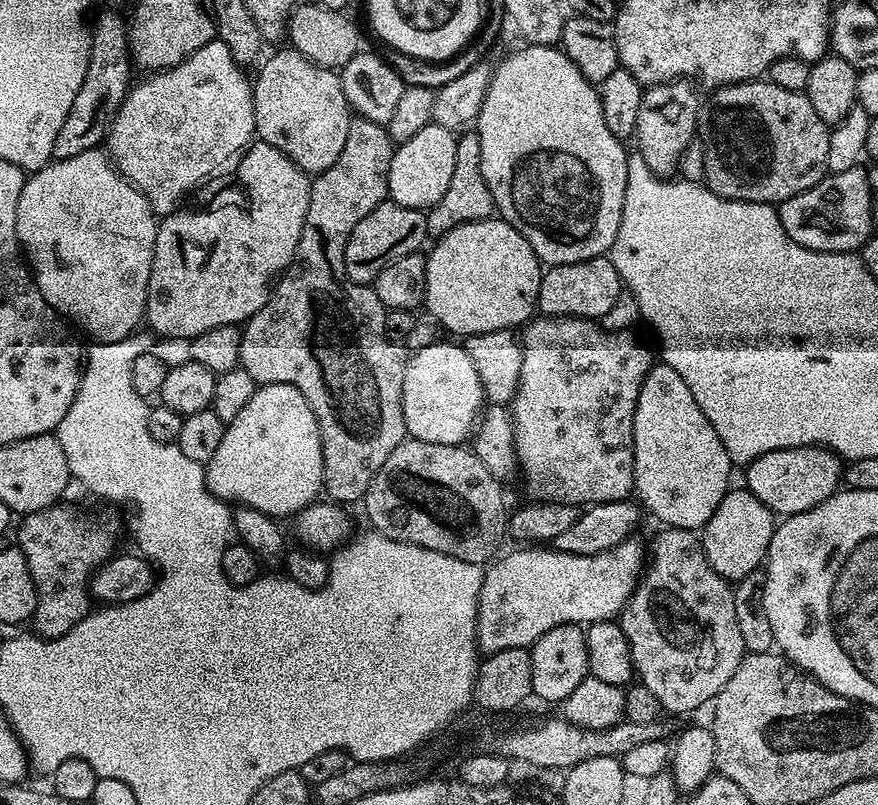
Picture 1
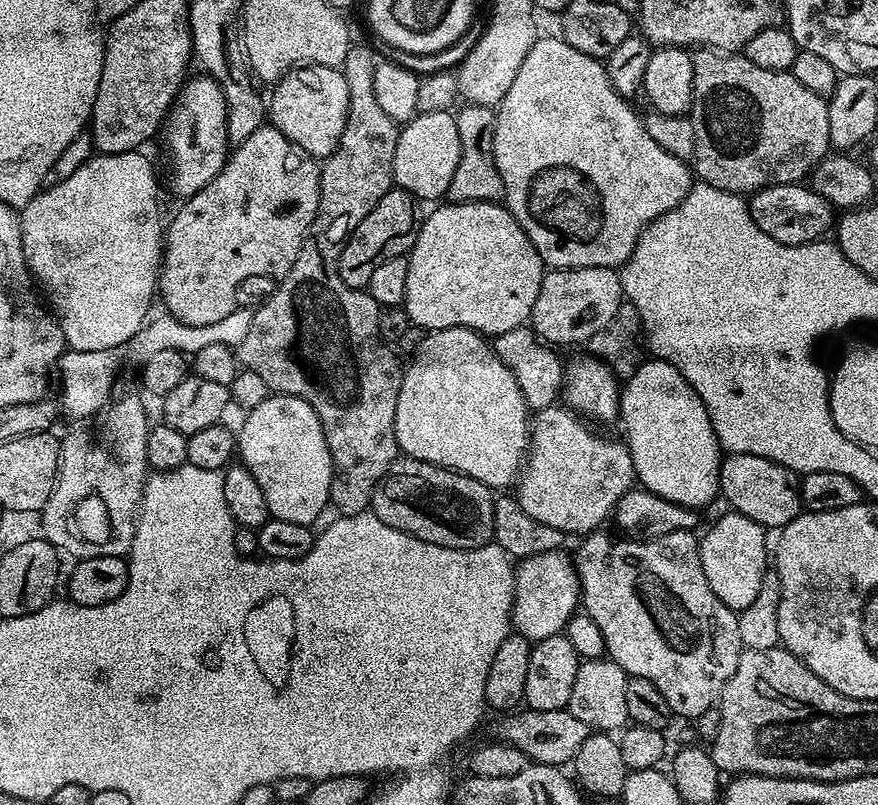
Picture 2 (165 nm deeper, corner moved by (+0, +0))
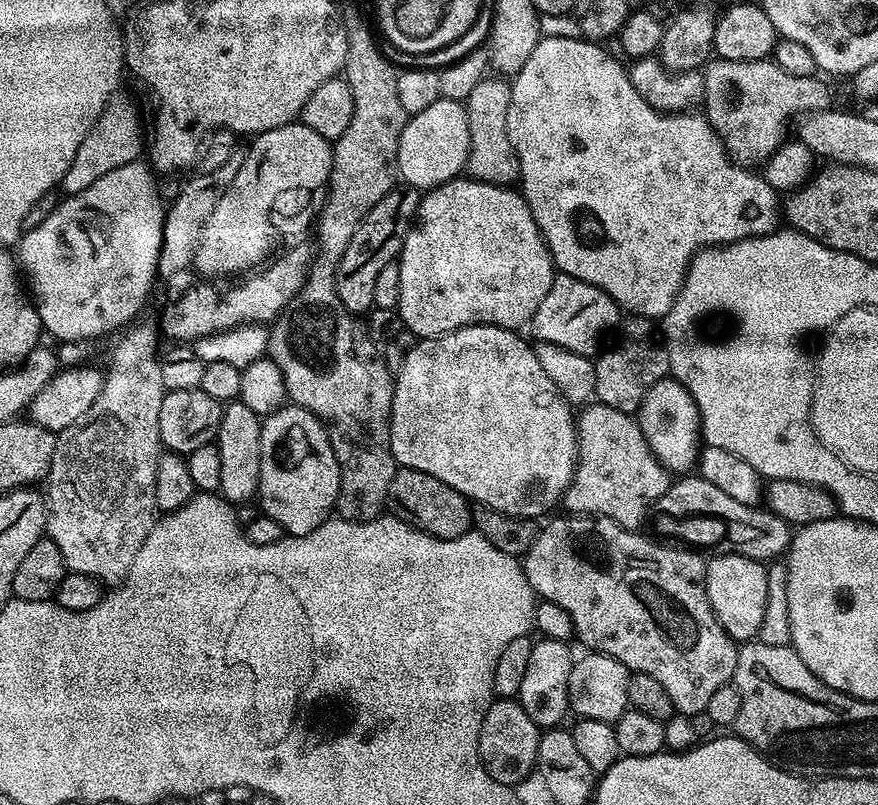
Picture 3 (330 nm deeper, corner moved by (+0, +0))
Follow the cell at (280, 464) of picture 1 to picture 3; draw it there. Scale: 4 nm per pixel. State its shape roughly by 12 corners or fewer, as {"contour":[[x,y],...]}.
{"contour":[[285,406],[260,426],[263,515],[289,536],[329,519],[328,430]]}

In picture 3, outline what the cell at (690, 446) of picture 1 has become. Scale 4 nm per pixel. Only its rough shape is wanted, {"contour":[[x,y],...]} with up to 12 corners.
{"contour":[[676,380],[650,386],[638,423],[669,473],[702,448],[700,411]]}

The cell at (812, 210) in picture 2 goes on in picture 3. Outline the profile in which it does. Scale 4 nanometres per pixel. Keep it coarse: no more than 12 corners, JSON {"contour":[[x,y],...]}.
{"contour":[[607,47],[511,81],[518,188],[557,273],[662,318],[778,193]]}

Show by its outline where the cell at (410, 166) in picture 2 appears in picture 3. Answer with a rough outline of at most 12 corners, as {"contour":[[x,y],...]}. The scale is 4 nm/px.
{"contour":[[443,98],[408,116],[395,171],[427,190],[465,171],[470,126]]}

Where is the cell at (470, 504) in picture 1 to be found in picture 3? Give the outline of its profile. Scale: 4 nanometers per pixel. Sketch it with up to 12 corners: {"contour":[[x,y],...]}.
{"contour":[[400,468],[386,508],[439,540],[467,536],[472,508],[430,474]]}

